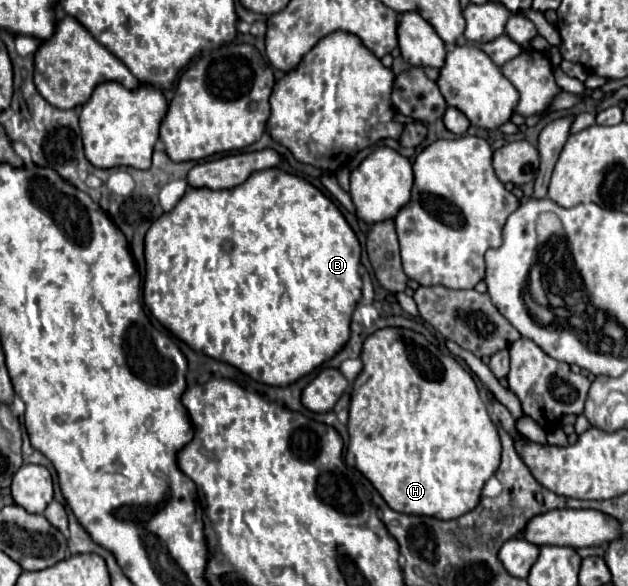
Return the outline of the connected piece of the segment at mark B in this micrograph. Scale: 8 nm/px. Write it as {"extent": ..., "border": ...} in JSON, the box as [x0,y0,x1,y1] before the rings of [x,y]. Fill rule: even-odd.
{"extent":[144,168,362,386],"border":[[[268,168],[254,172],[244,184],[228,190],[210,190],[210,188],[188,188],[174,210],[162,214],[146,232],[146,276],[144,276],[144,304],[150,308],[152,316],[168,328],[176,338],[186,342],[192,350],[204,352],[210,358],[228,362],[250,378],[270,384],[270,386],[288,386],[316,370],[322,362],[330,360],[336,352],[342,350],[350,338],[350,318],[352,310],[360,300],[362,280],[358,274],[360,268],[360,242],[354,230],[348,226],[340,210],[330,198],[326,198],[316,186],[306,182],[300,176],[288,174],[280,168]],[[232,242],[232,250],[224,250],[224,244]]]}

